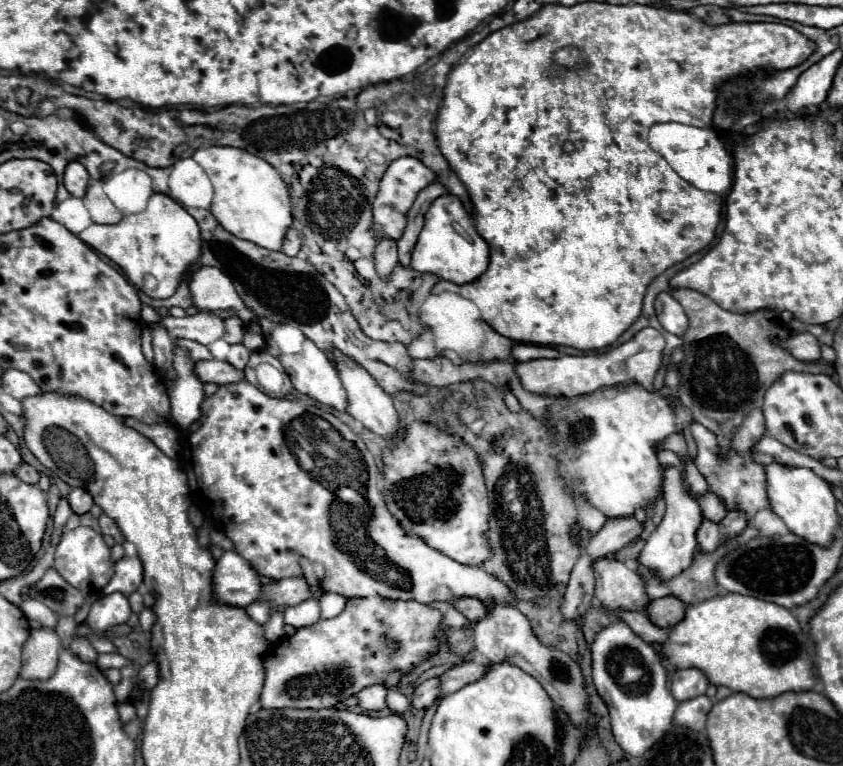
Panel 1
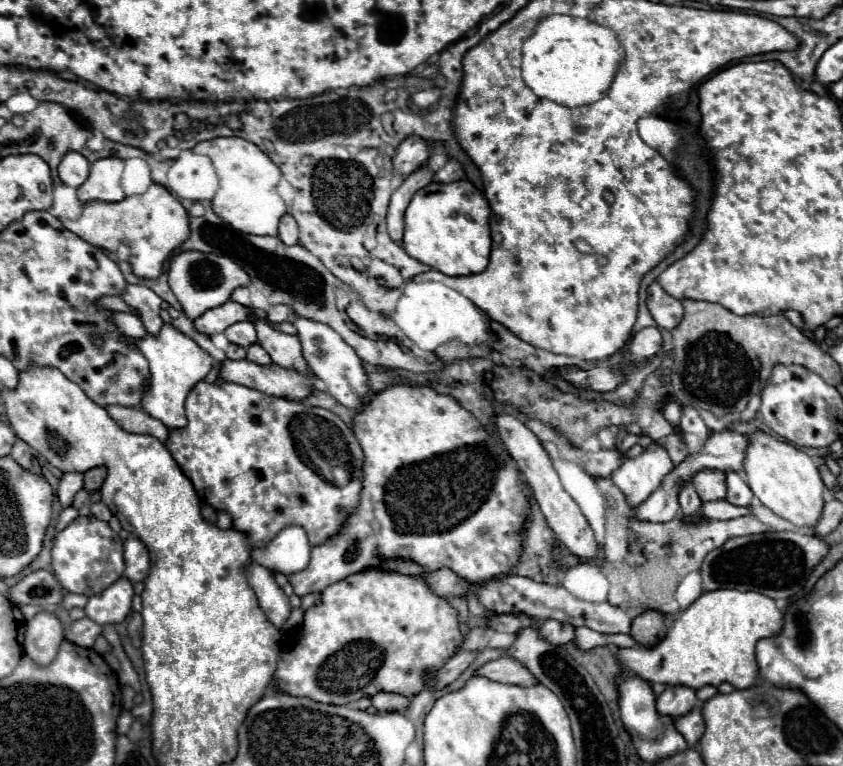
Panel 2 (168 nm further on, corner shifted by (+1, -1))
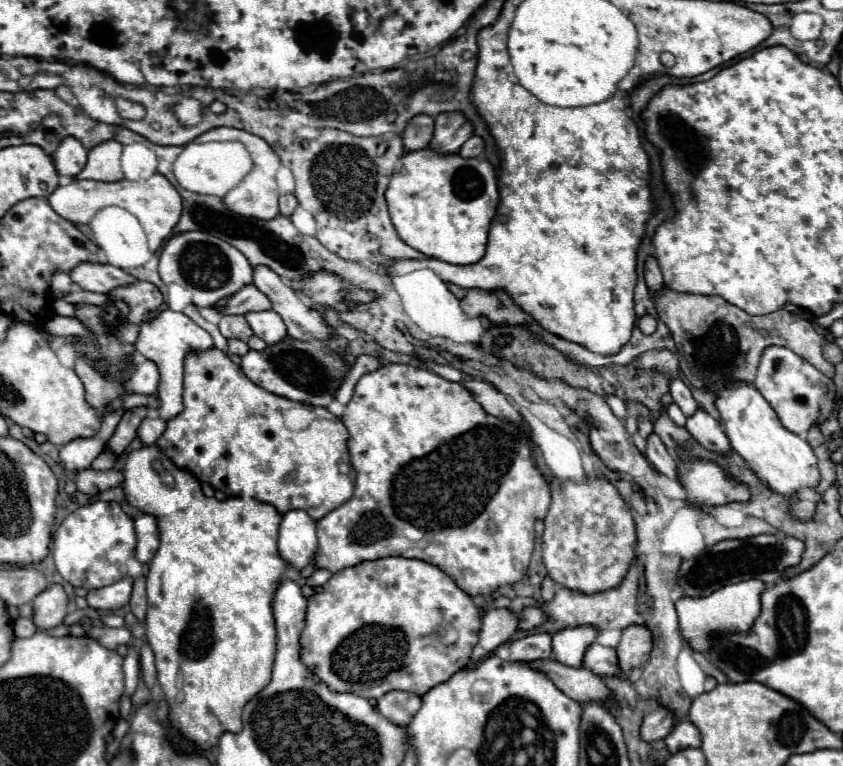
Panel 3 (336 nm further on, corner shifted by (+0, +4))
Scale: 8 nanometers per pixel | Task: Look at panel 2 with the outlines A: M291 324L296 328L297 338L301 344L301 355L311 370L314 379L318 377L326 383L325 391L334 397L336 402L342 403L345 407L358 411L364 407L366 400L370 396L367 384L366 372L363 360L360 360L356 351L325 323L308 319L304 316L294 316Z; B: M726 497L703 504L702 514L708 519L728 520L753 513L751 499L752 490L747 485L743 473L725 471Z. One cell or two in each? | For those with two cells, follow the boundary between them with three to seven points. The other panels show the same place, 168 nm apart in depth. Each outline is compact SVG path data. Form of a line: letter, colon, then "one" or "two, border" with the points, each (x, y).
A: one
B: two, border (725, 497), (733, 504), (750, 506)

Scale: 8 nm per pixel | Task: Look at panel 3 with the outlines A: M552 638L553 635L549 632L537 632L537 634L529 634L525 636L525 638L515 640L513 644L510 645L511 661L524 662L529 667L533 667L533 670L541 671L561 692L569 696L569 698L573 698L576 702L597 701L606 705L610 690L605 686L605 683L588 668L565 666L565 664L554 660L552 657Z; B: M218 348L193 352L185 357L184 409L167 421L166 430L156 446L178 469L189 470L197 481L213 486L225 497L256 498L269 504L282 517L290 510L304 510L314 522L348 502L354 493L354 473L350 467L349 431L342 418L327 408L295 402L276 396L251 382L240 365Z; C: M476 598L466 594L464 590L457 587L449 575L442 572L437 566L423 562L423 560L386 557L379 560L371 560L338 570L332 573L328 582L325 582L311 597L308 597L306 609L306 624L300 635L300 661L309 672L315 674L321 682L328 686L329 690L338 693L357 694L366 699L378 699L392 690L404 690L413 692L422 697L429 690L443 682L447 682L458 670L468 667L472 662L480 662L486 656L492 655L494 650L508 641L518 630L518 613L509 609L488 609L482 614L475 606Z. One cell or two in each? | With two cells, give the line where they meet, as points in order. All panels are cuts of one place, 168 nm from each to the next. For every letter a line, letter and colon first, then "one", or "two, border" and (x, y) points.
A: two, border (552, 658), (540, 658), (525, 662)
B: one
C: two, border (482, 614), (478, 638), (469, 657), (471, 662)

